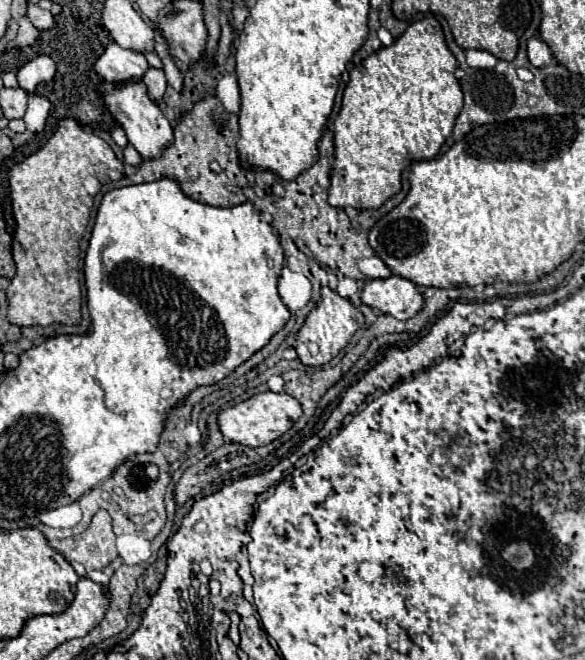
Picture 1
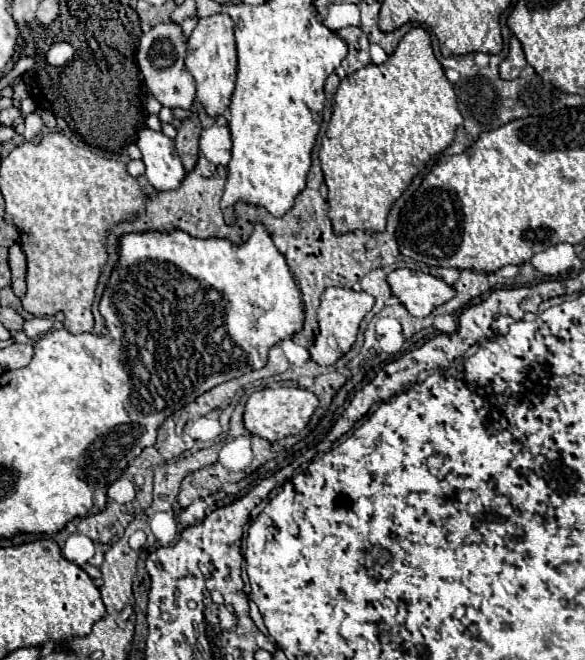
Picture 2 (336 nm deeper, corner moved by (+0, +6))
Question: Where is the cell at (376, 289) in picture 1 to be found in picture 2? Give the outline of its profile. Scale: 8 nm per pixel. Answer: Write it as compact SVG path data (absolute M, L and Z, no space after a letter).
M399 268L387 276L391 292L401 300L409 314L423 318L429 316L437 306L453 298L453 288L441 278L431 274Z

